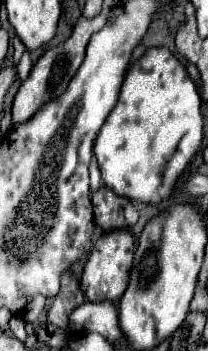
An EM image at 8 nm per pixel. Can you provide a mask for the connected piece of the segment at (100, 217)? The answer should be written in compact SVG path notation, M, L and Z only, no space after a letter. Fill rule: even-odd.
M100 187L92 195L92 203L94 219L104 231L128 229L136 221L136 207L132 201L108 191L108 187Z

